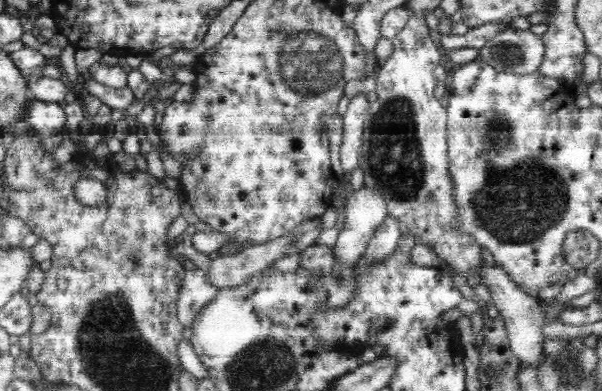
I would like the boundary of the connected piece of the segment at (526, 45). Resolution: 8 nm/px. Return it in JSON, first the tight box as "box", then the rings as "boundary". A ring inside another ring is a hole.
{"box":[478,28,544,75],"boundary":[[[509,28],[498,32],[478,50],[480,60],[492,65],[497,72],[516,72],[524,75],[539,70],[544,60],[541,37],[529,30]]]}

